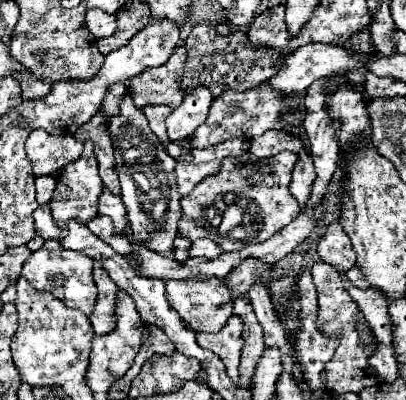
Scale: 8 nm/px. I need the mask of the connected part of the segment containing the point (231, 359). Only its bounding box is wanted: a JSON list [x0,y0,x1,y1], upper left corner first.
[197,315,243,383]

